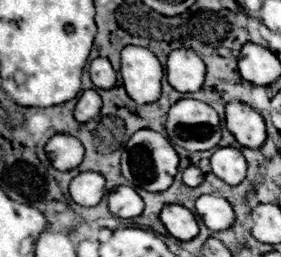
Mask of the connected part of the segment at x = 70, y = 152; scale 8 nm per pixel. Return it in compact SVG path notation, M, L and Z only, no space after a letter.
M54 135L48 143L46 143L46 155L50 159L50 163L58 169L58 171L70 171L74 167L78 167L84 159L84 147L82 143L72 137L72 135Z

